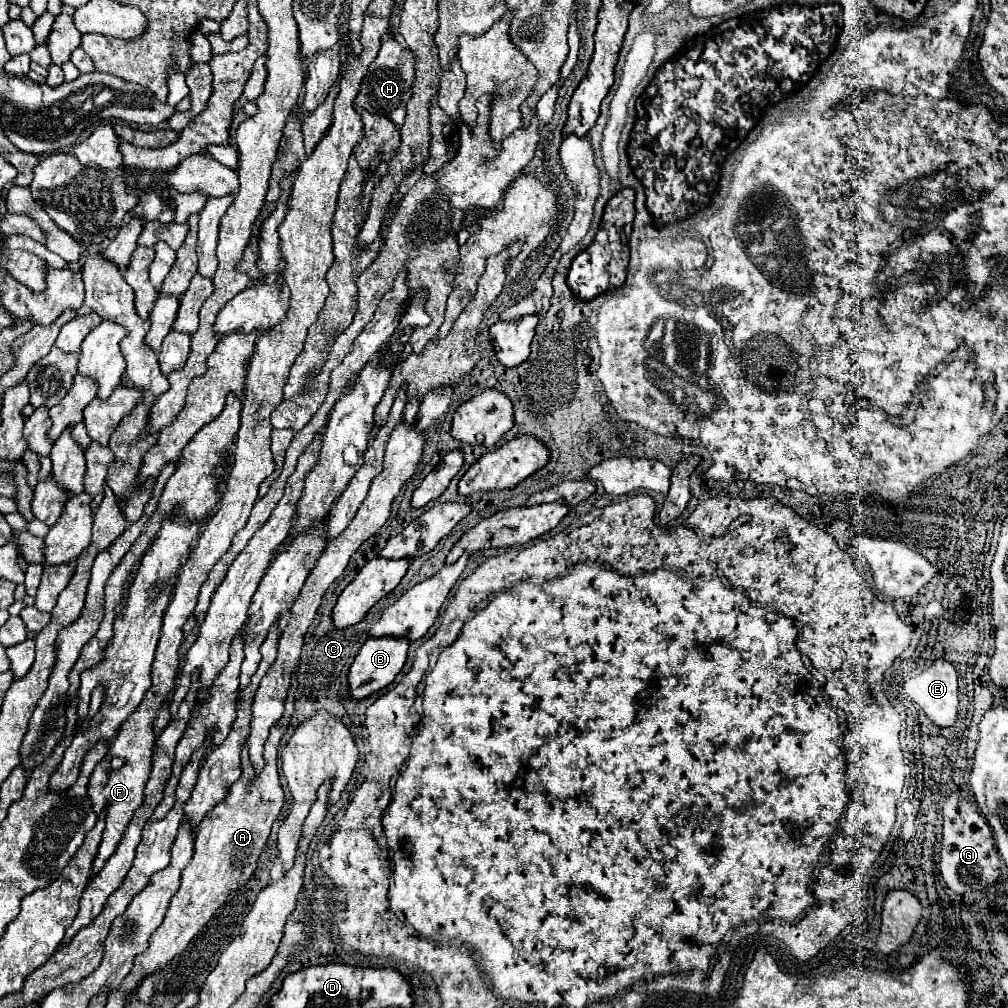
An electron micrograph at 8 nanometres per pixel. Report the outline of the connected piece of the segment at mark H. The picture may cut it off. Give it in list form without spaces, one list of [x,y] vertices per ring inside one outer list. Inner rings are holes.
[[[394,37],[384,39],[378,57],[370,63],[368,73],[360,85],[358,101],[354,103],[358,111],[370,109],[372,113],[382,113],[390,117],[396,125],[402,125],[404,115],[406,115],[406,103],[412,97],[412,83],[414,83],[414,65],[416,65],[416,55],[408,45],[398,43]]]

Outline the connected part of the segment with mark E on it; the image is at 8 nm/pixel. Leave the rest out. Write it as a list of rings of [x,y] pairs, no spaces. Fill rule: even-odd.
[[[940,659],[938,663],[932,663],[922,673],[910,677],[902,685],[902,693],[906,693],[910,697],[910,701],[914,699],[912,703],[916,707],[915,703],[918,703],[922,707],[922,711],[926,713],[926,717],[932,719],[936,725],[952,727],[956,723],[956,717],[958,717],[958,675],[956,675],[956,669],[952,663],[948,663],[944,659]]]

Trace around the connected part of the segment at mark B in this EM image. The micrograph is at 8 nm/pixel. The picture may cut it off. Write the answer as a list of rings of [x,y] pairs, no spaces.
[[[370,637],[358,651],[350,671],[350,697],[366,699],[394,681],[406,663],[408,641],[396,637]]]

